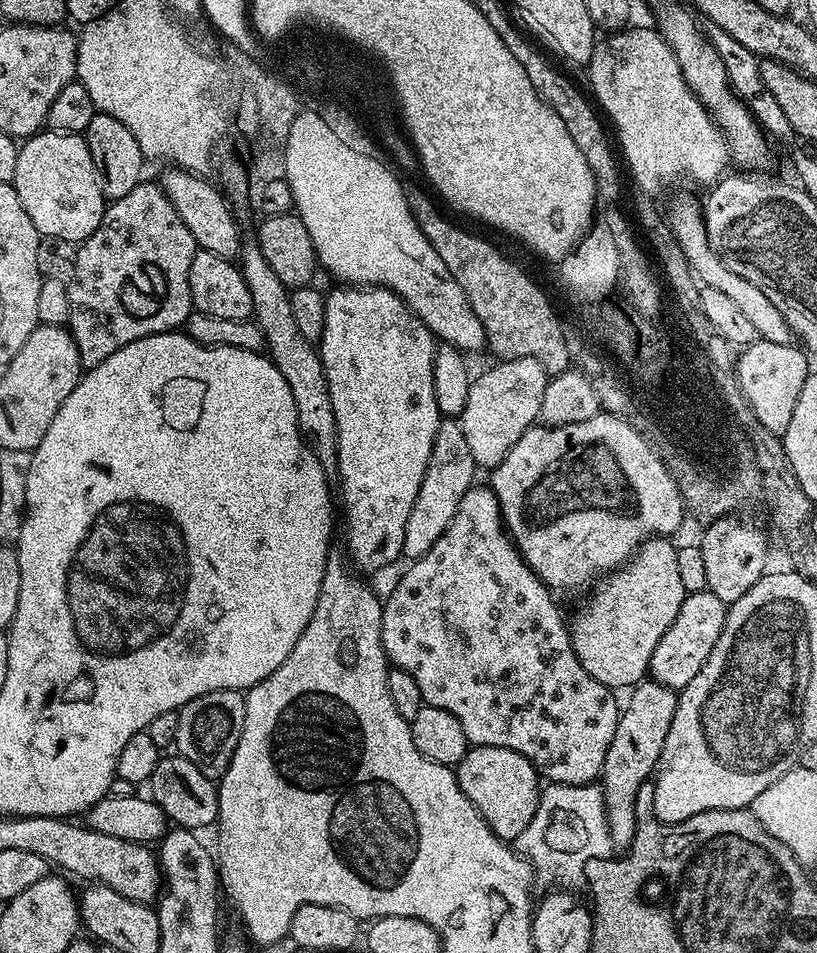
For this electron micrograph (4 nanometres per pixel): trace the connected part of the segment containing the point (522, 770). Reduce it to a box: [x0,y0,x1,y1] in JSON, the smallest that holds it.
[454,746,542,842]

